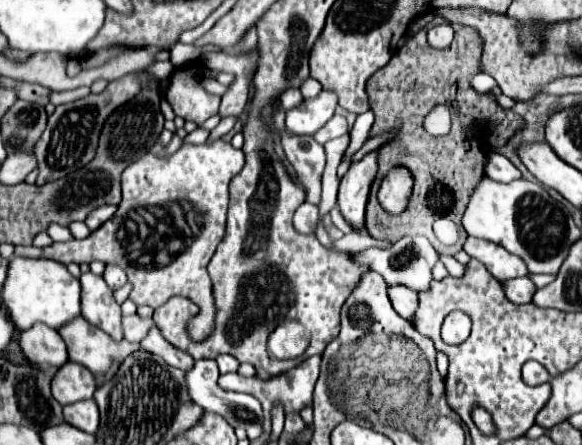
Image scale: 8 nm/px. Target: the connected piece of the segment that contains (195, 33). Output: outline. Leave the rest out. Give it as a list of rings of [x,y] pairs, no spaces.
[[[201,24],[201,26],[193,28],[193,30],[185,30],[185,32],[179,36],[179,40],[177,40],[177,42],[183,42],[183,44],[193,44],[193,42],[195,42],[195,40],[199,40],[205,32],[207,32],[207,28]]]

